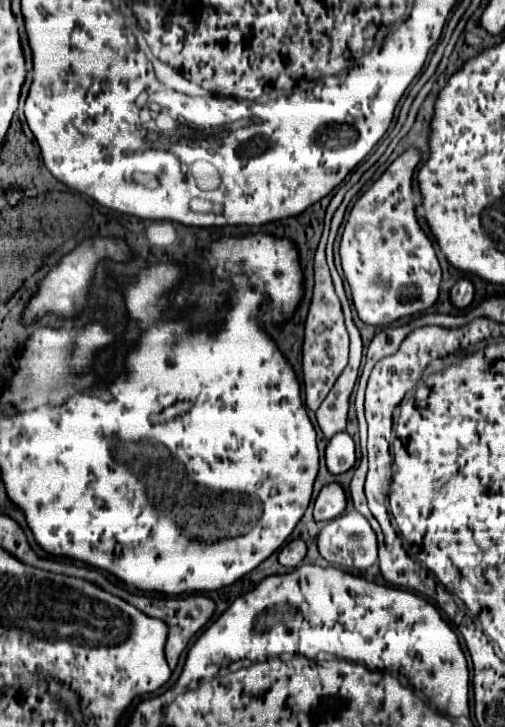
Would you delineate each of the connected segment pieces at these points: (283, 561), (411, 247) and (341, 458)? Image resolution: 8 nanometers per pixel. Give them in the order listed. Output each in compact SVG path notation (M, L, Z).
M292 539L292 541L286 541L278 553L278 561L280 565L292 569L292 567L298 567L302 563L302 559L306 557L306 543L302 539Z
M416 149L402 153L354 203L342 233L340 259L344 277L350 285L358 317L366 325L384 327L402 317L420 315L438 299L442 269L434 245L418 225L414 211L412 173L418 161Z
M338 433L328 441L326 447L326 465L332 475L340 475L348 471L356 461L354 455L354 439L348 433Z

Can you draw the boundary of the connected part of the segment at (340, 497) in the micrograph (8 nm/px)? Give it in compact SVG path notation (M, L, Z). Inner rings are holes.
M328 483L322 487L320 495L316 497L314 503L314 519L316 521L330 521L336 519L338 515L344 513L348 503L346 491L342 489L340 483Z

